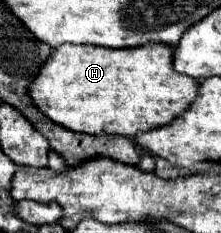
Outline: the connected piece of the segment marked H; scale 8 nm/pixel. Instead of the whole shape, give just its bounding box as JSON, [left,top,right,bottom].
[29,45,197,135]

